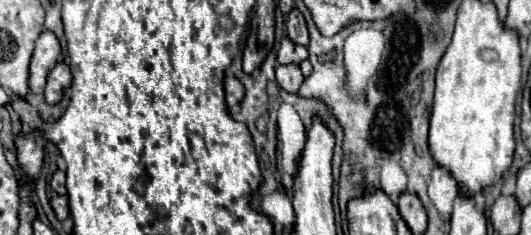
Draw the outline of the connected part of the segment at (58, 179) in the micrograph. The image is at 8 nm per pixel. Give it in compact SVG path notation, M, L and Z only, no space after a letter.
M56 170L52 180L50 180L50 188L58 194L66 194L66 174L62 170Z

